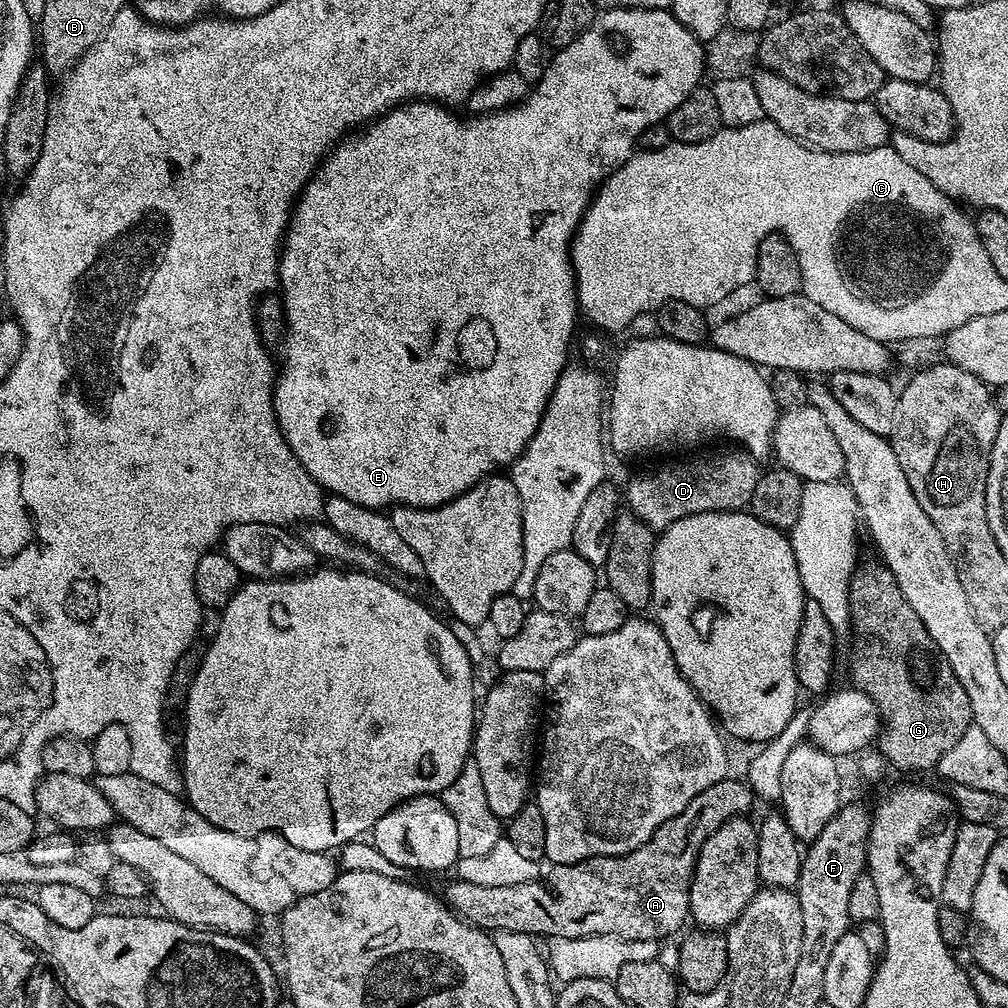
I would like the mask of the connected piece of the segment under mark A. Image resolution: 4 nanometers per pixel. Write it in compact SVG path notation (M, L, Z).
M732 779L714 782L714 786L702 790L702 794L698 794L698 798L694 798L686 810L658 826L647 842L626 854L595 856L580 860L577 864L552 864L543 878L529 884L520 882L518 886L477 886L474 882L452 878L442 891L442 899L461 920L485 930L517 932L537 938L617 936L623 940L663 941L663 936L674 935L683 926L684 919L689 919L688 891L692 885L692 871L696 868L696 859L706 838L710 838L710 834L714 834L722 822L744 816L747 808L754 803L754 795L748 784L743 779Z

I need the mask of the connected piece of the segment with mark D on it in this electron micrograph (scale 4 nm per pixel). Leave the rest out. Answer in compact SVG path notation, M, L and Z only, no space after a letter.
M736 451L740 452L716 452L713 456L700 456L697 460L664 464L653 472L634 477L628 484L628 492L626 488L627 507L654 530L663 530L682 518L703 512L738 512L747 509L752 503L754 486L762 468L747 451Z

